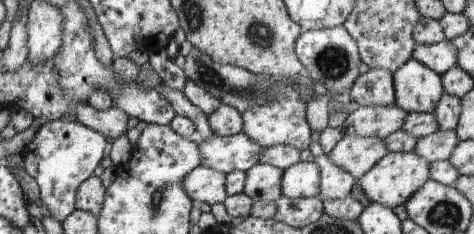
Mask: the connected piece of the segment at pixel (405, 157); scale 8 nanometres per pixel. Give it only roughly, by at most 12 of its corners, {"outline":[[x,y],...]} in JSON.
{"outline":[[387,153],[357,182],[371,203],[405,204],[430,178],[423,157]]}

